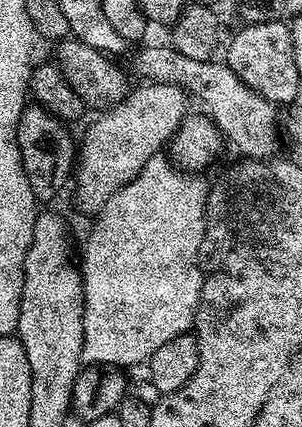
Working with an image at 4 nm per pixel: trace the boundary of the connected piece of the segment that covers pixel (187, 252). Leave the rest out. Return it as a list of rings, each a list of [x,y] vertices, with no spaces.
[[[159,153],[154,155],[148,161],[148,165],[144,165],[144,169],[140,169],[140,173],[131,183],[126,183],[119,189],[115,195],[108,197],[108,201],[97,212],[98,220],[94,223],[94,228],[90,231],[90,236],[86,239],[86,248],[82,251],[82,259],[80,255],[80,270],[82,272],[82,288],[84,289],[84,345],[82,346],[82,357],[87,364],[90,365],[127,365],[126,363],[142,363],[145,364],[151,357],[152,353],[156,353],[156,349],[160,349],[160,345],[165,345],[166,342],[172,341],[172,337],[180,337],[187,334],[194,326],[194,314],[198,311],[198,300],[202,298],[202,281],[203,274],[200,270],[200,260],[198,258],[198,250],[202,244],[204,237],[204,229],[206,228],[206,193],[208,190],[207,180],[202,180],[203,176],[198,173],[183,171],[174,166],[173,162],[165,154]]]

